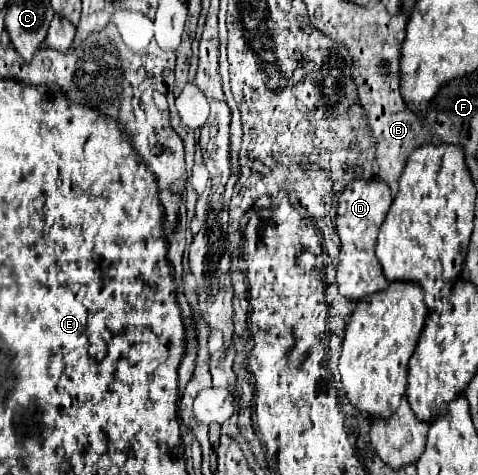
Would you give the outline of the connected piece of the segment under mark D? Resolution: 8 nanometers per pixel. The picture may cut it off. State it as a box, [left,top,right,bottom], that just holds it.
[337,179,391,301]

